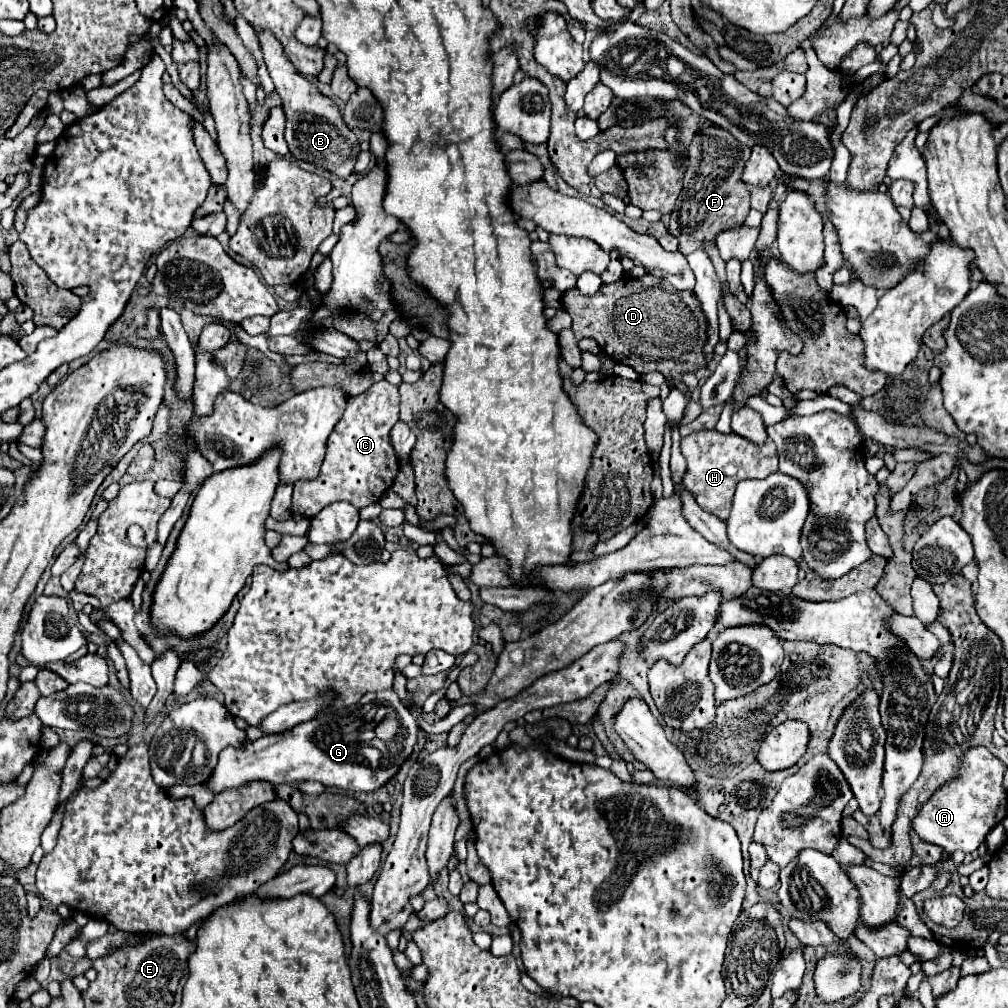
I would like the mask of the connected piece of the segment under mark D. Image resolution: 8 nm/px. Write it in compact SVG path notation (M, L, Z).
M624 275L616 283L602 283L590 297L578 289L568 289L562 293L562 307L572 317L576 339L592 337L604 355L630 365L640 375L660 371L680 383L680 373L694 373L702 365L702 347L706 343L702 307L692 291L678 291L666 279L654 275L632 279Z

